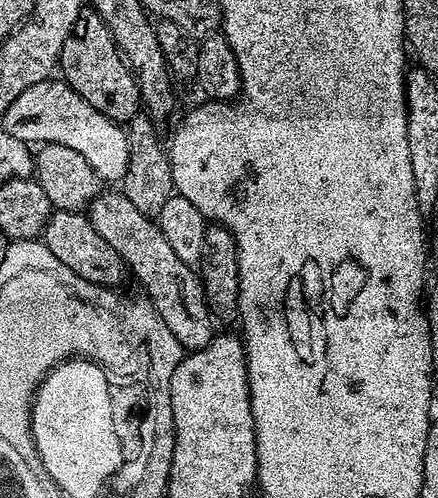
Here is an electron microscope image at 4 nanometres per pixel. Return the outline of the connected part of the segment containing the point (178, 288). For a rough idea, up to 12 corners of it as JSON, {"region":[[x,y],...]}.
{"region":[[121,191],[89,205],[91,227],[119,251],[187,351],[215,318],[200,272]]}

